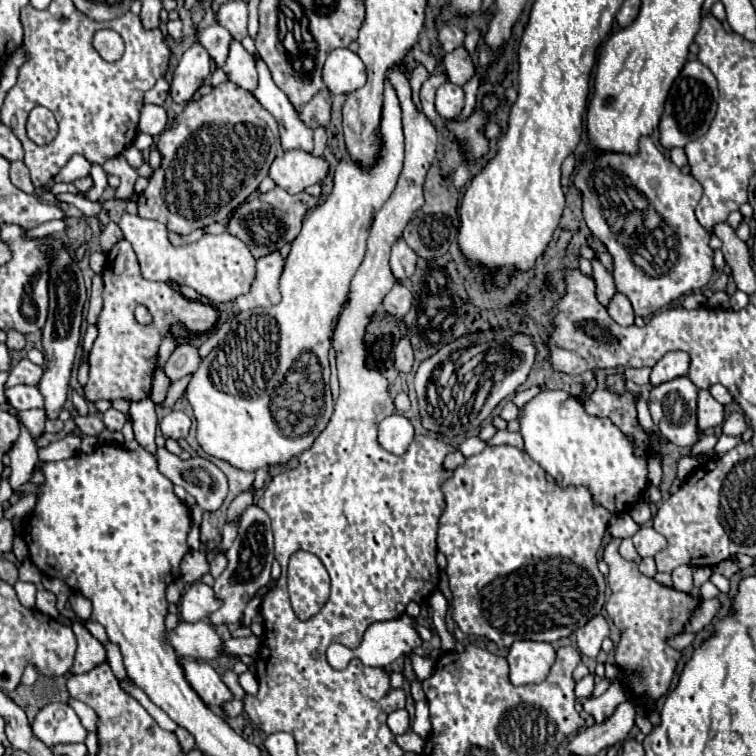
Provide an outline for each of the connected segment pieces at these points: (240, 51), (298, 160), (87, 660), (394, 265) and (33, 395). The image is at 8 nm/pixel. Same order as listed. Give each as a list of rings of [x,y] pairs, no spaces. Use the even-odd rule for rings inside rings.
[[[238,40],[230,42],[230,52],[228,52],[228,58],[226,58],[222,70],[226,72],[228,80],[232,80],[234,84],[238,84],[246,90],[254,90],[258,84],[254,58]]]
[[[288,150],[276,158],[270,178],[290,194],[298,194],[312,184],[320,184],[328,176],[328,162],[304,150]]]
[[[72,622],[72,630],[78,638],[78,650],[76,650],[76,658],[74,658],[74,666],[72,666],[72,674],[84,674],[100,664],[104,664],[106,658],[106,648],[78,622]]]
[[[400,238],[394,248],[392,248],[392,256],[390,256],[390,268],[396,280],[408,280],[414,270],[416,270],[416,260],[418,256],[406,246],[406,242]]]
[[[12,386],[4,390],[4,396],[16,410],[32,410],[44,406],[44,398],[36,386]]]

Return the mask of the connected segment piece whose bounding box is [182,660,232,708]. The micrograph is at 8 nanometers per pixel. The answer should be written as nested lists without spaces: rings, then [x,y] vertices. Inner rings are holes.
[[[182,660],[182,668],[190,686],[196,690],[196,694],[204,700],[206,706],[222,708],[224,702],[232,700],[232,692],[228,690],[228,686],[224,686],[222,678],[208,662]]]

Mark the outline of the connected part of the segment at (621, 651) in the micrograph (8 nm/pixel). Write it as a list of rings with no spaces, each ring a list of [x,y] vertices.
[[[612,538],[604,548],[604,562],[610,568],[608,584],[612,588],[612,596],[606,602],[606,612],[612,618],[614,626],[622,630],[622,638],[616,646],[616,664],[628,674],[624,686],[634,692],[634,698],[638,702],[642,702],[646,708],[652,708],[652,702],[656,702],[668,690],[674,668],[680,660],[680,652],[672,650],[664,642],[664,638],[676,636],[682,630],[682,626],[698,606],[698,598],[662,586],[654,578],[640,574],[638,564],[628,562],[620,556],[620,542],[620,538]]]

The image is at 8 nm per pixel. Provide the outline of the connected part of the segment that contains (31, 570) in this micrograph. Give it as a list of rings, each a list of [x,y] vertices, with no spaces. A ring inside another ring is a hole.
[[[24,560],[22,566],[18,568],[18,572],[20,572],[20,580],[22,582],[32,582],[32,584],[38,586],[40,580],[42,580],[42,572],[30,560]]]

